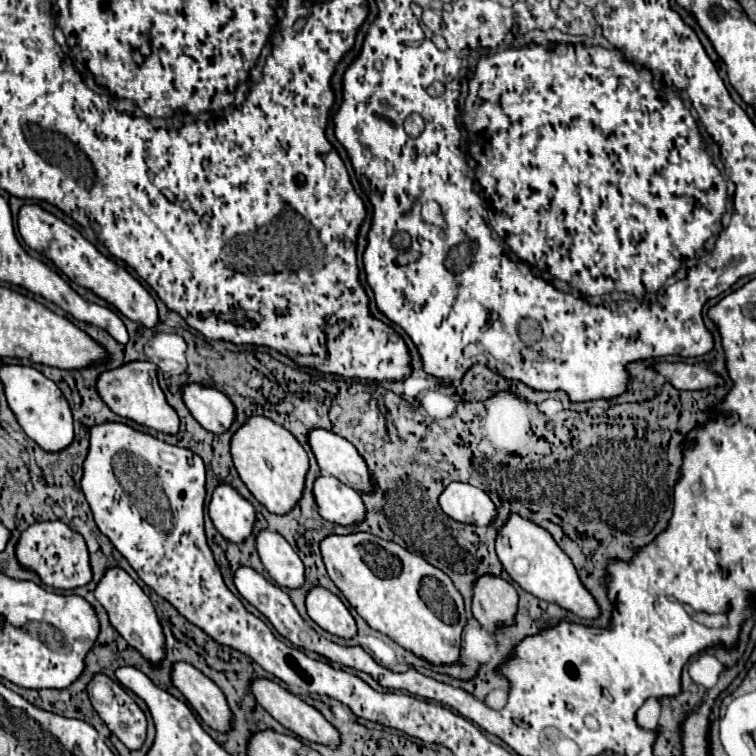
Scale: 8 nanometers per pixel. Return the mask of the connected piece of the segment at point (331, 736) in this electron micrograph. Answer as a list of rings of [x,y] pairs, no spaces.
[[[256,679],[252,681],[252,691],[256,695],[256,701],[278,721],[282,723],[286,729],[290,729],[296,737],[304,739],[304,741],[314,741],[314,743],[322,743],[322,745],[332,745],[338,747],[340,745],[340,733],[336,727],[332,727],[318,709],[314,709],[312,705],[304,703],[300,697],[288,693],[286,689],[282,689],[280,685],[276,685],[274,681],[268,679]]]

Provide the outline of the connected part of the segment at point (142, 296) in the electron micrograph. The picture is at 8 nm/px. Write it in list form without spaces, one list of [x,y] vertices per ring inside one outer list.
[[[24,205],[20,209],[20,213],[18,213],[18,231],[20,231],[24,243],[30,249],[34,249],[34,251],[46,255],[48,259],[52,259],[54,265],[62,273],[66,273],[70,281],[76,281],[80,287],[90,289],[100,299],[114,305],[128,319],[132,319],[136,323],[142,323],[144,327],[156,327],[156,323],[158,323],[158,307],[156,307],[154,297],[124,267],[116,265],[110,259],[106,259],[74,227],[66,225],[64,221],[60,221],[58,217],[54,217],[52,213],[44,211],[38,205]]]

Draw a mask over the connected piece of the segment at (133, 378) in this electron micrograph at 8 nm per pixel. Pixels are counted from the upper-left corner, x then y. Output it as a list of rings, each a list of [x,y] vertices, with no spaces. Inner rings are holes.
[[[134,361],[128,365],[122,365],[114,371],[104,371],[98,379],[98,393],[102,401],[120,417],[130,419],[142,427],[160,431],[160,433],[178,433],[180,417],[176,409],[172,409],[164,397],[164,391],[158,385],[158,365],[150,361]]]

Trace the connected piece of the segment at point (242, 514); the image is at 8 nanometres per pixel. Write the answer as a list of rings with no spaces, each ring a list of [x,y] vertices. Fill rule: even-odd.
[[[220,485],[212,495],[210,519],[224,539],[240,543],[252,535],[256,511],[244,497],[240,497],[240,493],[236,493],[236,489]]]

